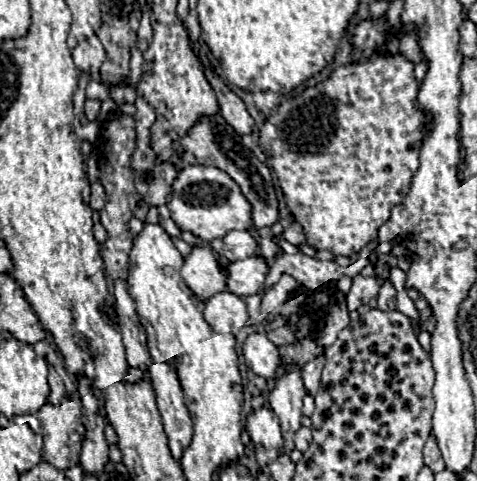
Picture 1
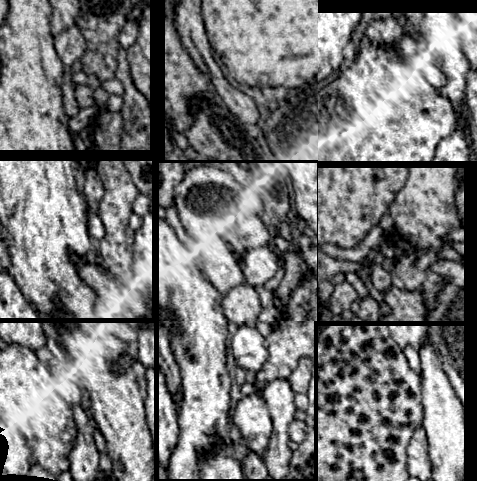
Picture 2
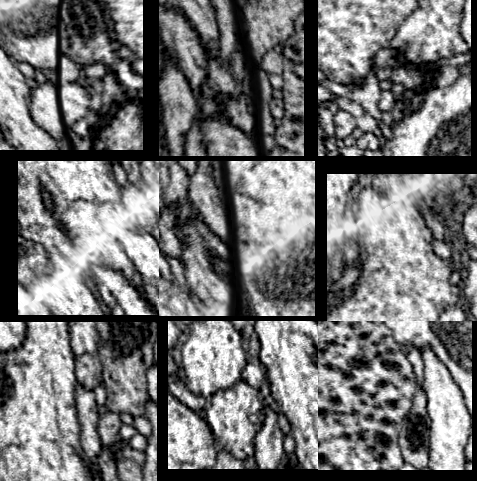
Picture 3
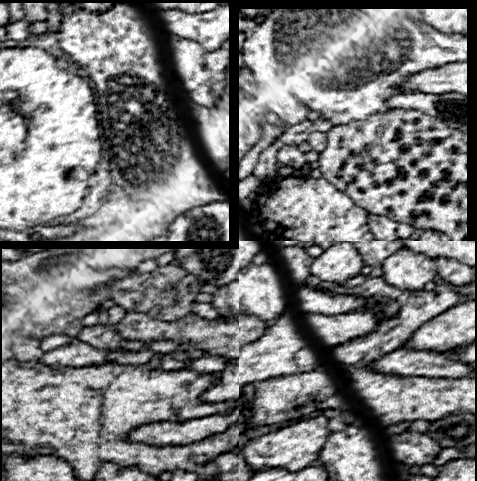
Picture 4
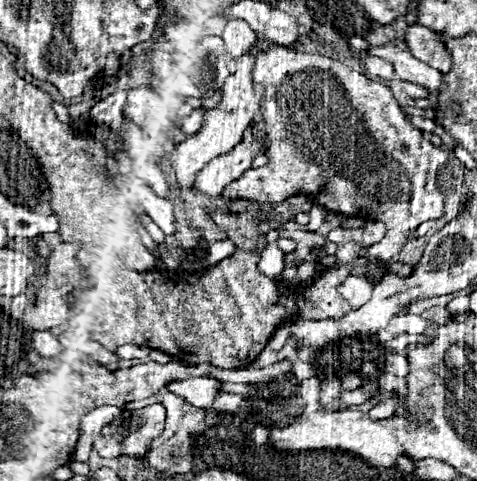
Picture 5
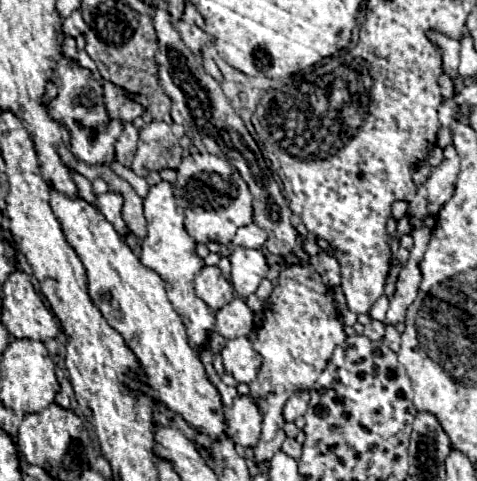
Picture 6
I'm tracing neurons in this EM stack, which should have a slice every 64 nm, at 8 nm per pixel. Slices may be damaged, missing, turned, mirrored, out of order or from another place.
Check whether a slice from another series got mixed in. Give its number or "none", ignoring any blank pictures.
5

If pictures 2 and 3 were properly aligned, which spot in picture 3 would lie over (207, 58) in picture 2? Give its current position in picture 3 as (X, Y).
(217, 213)

